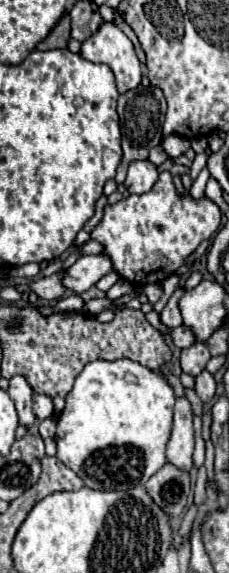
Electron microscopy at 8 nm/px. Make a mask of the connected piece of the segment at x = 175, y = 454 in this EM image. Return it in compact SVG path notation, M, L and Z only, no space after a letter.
M186 396L176 398L174 406L174 428L168 442L168 462L178 468L192 468L192 452L194 452L194 428L192 428L192 406Z

